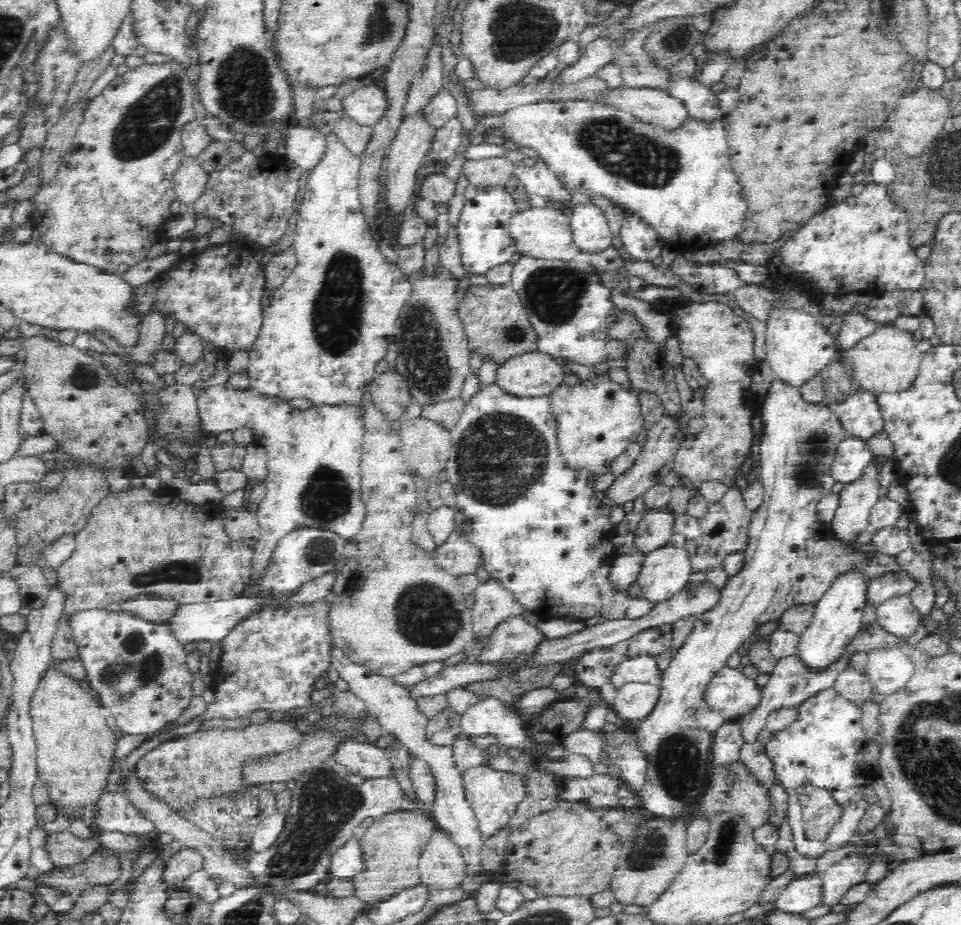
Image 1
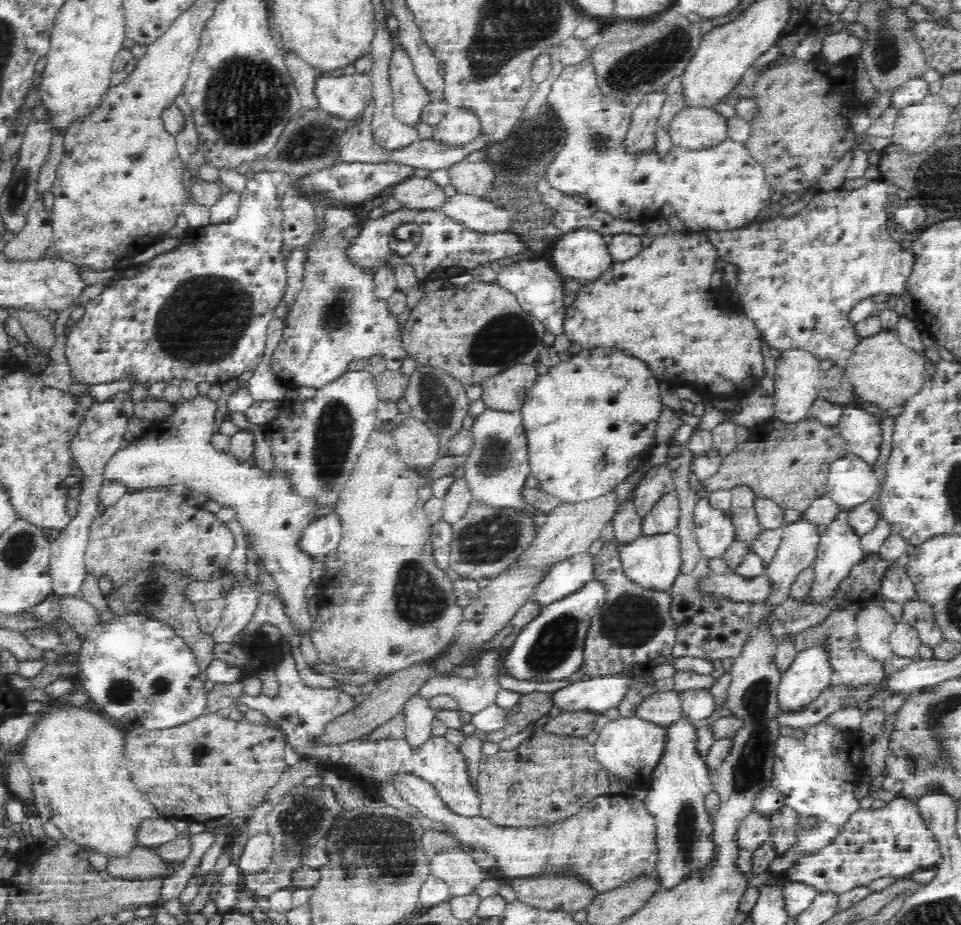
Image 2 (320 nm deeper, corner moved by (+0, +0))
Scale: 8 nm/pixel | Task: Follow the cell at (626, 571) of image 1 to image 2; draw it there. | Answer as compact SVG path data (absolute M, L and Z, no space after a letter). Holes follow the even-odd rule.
M592 579L564 600L542 608L540 614L517 633L514 644L504 650L505 674L536 682L562 680L572 674L582 664L584 639L591 620L600 615L605 602L604 581Z

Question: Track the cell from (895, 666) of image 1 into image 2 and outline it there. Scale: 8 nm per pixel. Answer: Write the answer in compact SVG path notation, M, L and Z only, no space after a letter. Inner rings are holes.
M868 604L856 617L857 640L862 650L874 660L886 664L894 658L889 636L894 618L879 605Z

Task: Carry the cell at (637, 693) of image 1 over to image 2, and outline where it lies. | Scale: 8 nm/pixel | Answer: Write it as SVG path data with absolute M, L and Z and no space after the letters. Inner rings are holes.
M656 690L636 706L634 714L645 722L652 722L664 728L683 715L681 706L682 700L674 691L658 692Z

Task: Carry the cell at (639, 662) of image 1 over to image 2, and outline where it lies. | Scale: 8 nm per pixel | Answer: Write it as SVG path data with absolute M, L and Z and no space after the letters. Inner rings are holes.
M618 673L569 684L553 692L555 706L564 712L602 714L619 706L635 682L633 678L628 673Z

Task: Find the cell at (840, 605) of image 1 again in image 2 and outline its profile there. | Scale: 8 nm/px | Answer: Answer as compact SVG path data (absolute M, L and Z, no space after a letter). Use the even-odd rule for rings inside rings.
M812 643L796 653L792 664L781 674L778 686L779 709L802 710L830 685L832 665L826 643Z

